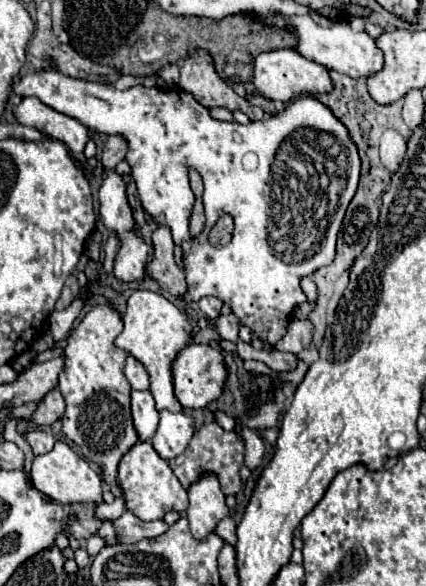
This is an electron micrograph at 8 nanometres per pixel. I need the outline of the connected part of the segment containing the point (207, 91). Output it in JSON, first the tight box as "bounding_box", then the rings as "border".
{"bounding_box":[180,51,264,121],"border":[[[196,51],[192,53],[182,69],[180,69],[180,89],[188,91],[194,95],[194,99],[204,105],[204,107],[226,107],[230,111],[240,109],[250,117],[250,121],[262,119],[264,111],[252,103],[248,103],[244,97],[236,95],[224,79],[218,77],[214,71],[212,59],[206,51]]]}

